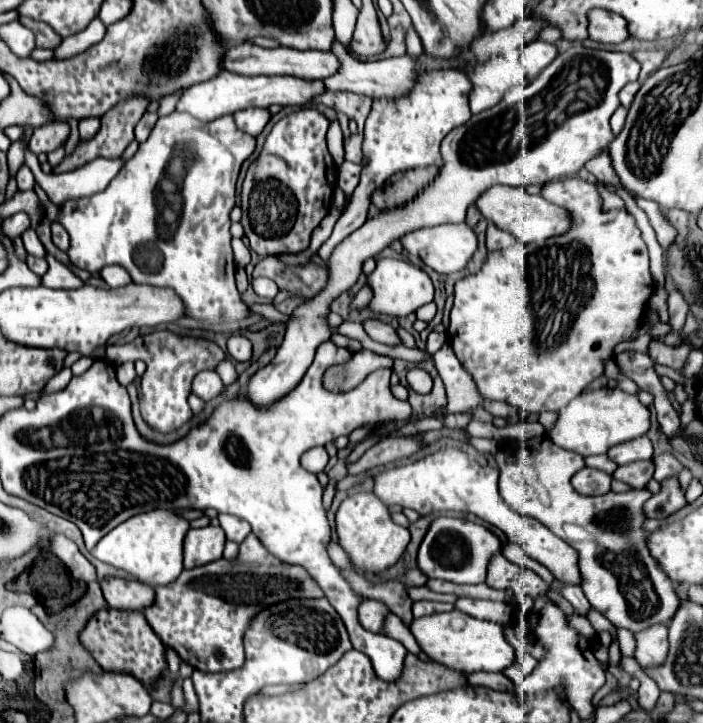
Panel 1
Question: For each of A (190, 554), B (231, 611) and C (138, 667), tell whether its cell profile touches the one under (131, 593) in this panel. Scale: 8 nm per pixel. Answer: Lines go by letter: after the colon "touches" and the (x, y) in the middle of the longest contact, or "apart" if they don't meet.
A: apart
B: touches (152, 601)
C: touches (123, 610)

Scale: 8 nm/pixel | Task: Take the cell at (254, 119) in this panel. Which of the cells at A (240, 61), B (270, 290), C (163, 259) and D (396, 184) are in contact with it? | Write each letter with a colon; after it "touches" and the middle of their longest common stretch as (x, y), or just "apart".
A: apart
B: apart
C: touches (240, 128)
D: apart

